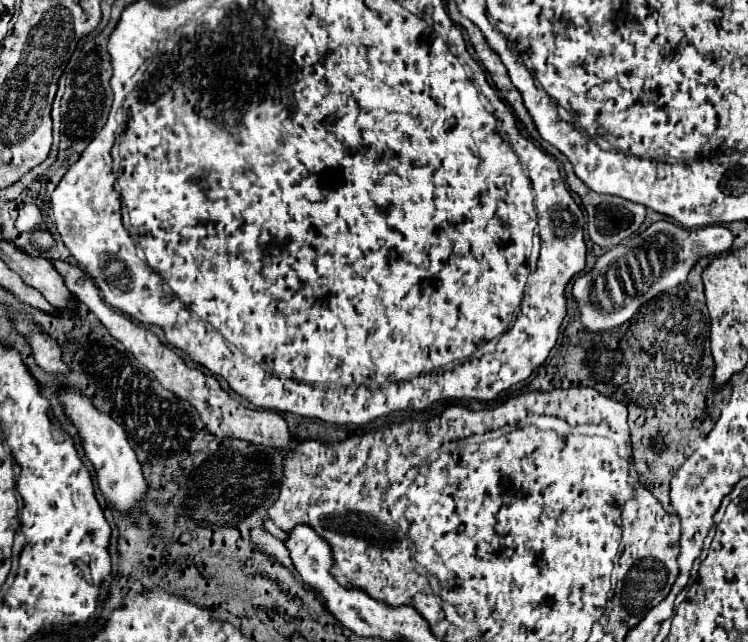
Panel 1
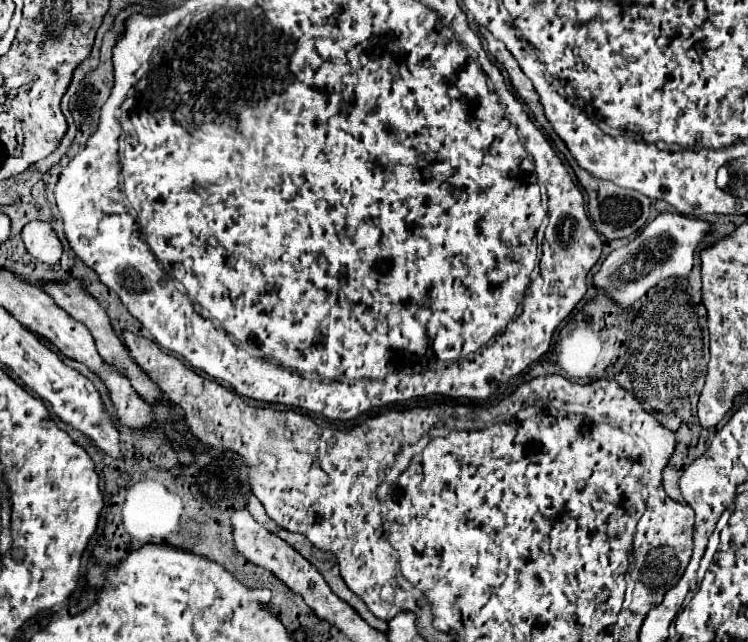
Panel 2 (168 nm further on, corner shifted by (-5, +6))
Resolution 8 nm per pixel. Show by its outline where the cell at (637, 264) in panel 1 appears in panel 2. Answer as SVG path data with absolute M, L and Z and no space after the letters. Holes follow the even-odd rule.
M663 212L659 214L645 230L631 240L627 246L613 250L601 270L595 274L595 286L605 290L609 298L613 298L621 308L629 308L635 300L647 294L659 280L669 276L687 276L693 266L693 254L699 240L709 232L711 224L703 220L695 220L683 214Z

